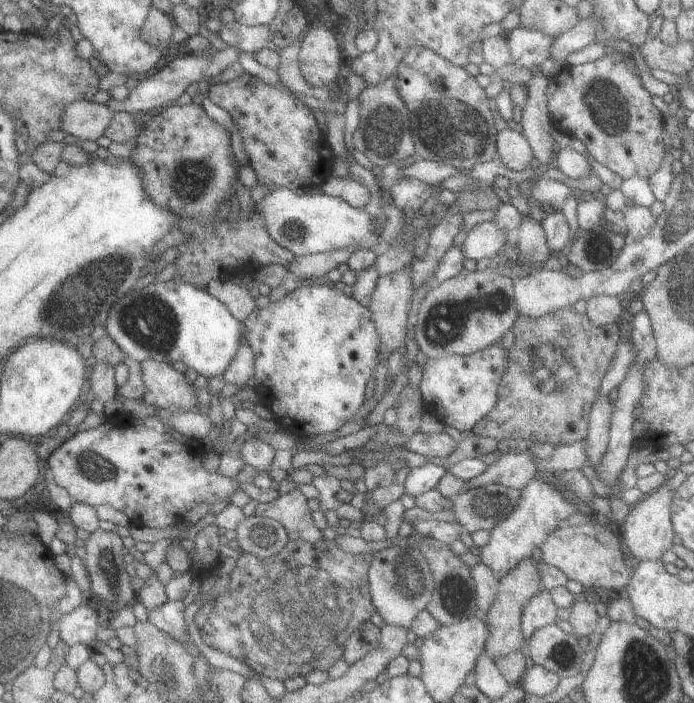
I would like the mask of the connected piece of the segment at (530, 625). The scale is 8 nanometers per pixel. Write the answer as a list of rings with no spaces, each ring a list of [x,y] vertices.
[[[545,588],[534,594],[523,605],[520,614],[520,633],[526,641],[534,630],[553,623],[556,620],[557,607]]]

